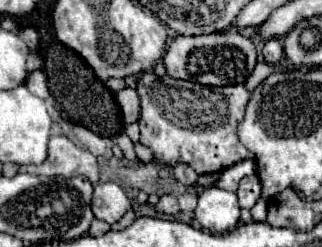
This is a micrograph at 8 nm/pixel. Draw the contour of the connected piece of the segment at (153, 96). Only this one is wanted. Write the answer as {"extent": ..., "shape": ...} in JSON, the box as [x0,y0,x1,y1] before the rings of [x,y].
{"extent":[136,73,254,175],"shape":[[[142,73],[136,91],[140,95],[140,143],[152,149],[154,161],[168,167],[186,163],[202,175],[224,171],[254,157],[238,139],[238,125],[250,101],[250,93],[244,85],[204,87],[168,75],[156,77],[154,73]]]}

